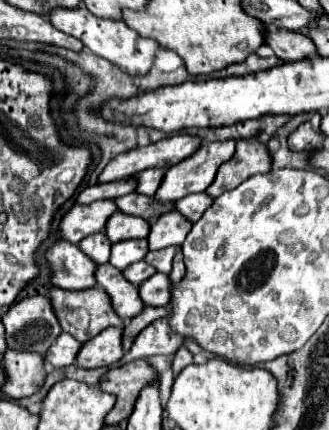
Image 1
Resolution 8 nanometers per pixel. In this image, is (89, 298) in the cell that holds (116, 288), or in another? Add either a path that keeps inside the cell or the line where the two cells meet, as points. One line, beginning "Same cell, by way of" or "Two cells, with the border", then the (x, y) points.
Two cells, with the border (97, 286), (102, 287), (102, 289), (104, 289), (104, 291), (108, 293), (109, 298), (111, 298), (113, 310), (116, 310), (116, 313), (126, 323)

